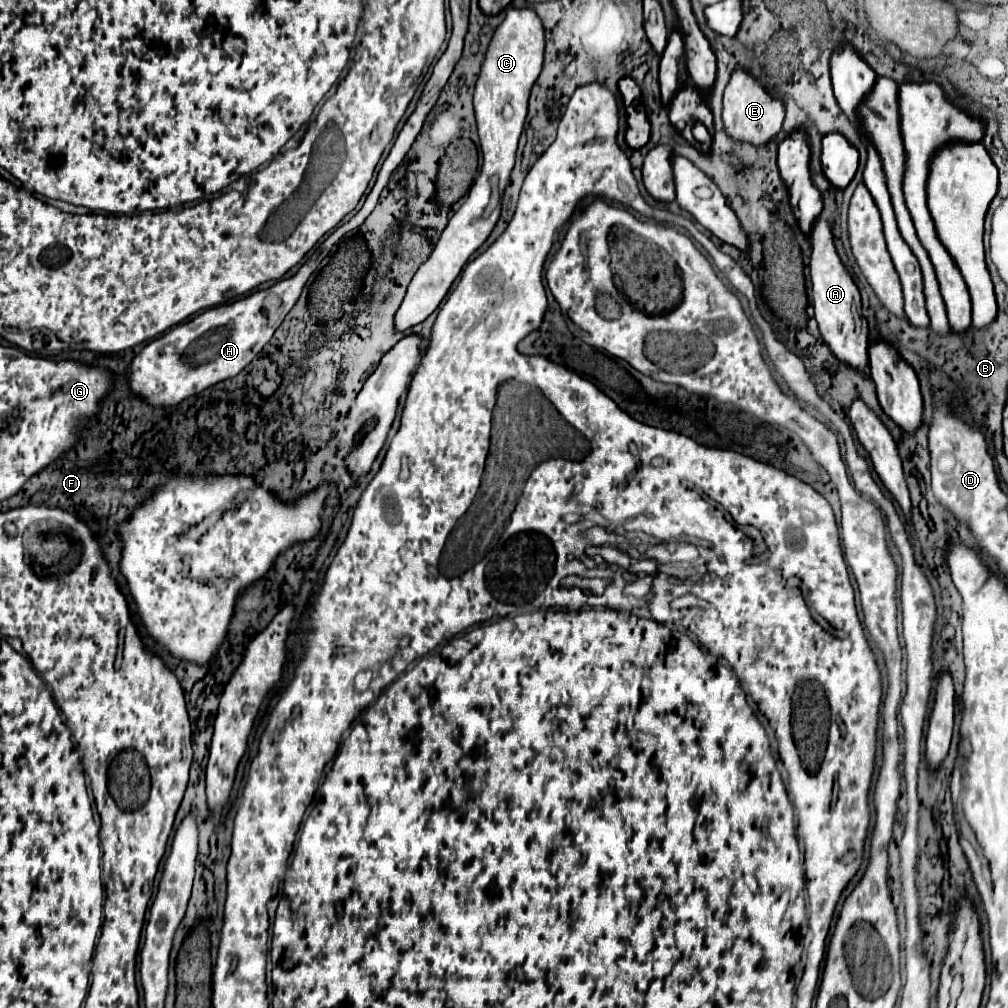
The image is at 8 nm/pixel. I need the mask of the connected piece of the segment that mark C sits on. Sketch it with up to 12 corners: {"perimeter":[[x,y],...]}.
{"perimeter":[[508,9],[474,91],[480,173],[394,317],[422,323],[492,233],[544,25]]}

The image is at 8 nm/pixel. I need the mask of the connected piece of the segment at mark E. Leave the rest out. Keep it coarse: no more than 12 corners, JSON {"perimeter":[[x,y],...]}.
{"perimeter":[[734,69],[724,91],[724,129],[764,145],[784,121],[750,71]]}

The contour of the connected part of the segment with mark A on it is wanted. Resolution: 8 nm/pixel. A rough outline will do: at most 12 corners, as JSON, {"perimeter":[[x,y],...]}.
{"perimeter":[[832,227],[808,235],[816,321],[832,353],[864,371],[856,333],[860,293],[842,265]]}

